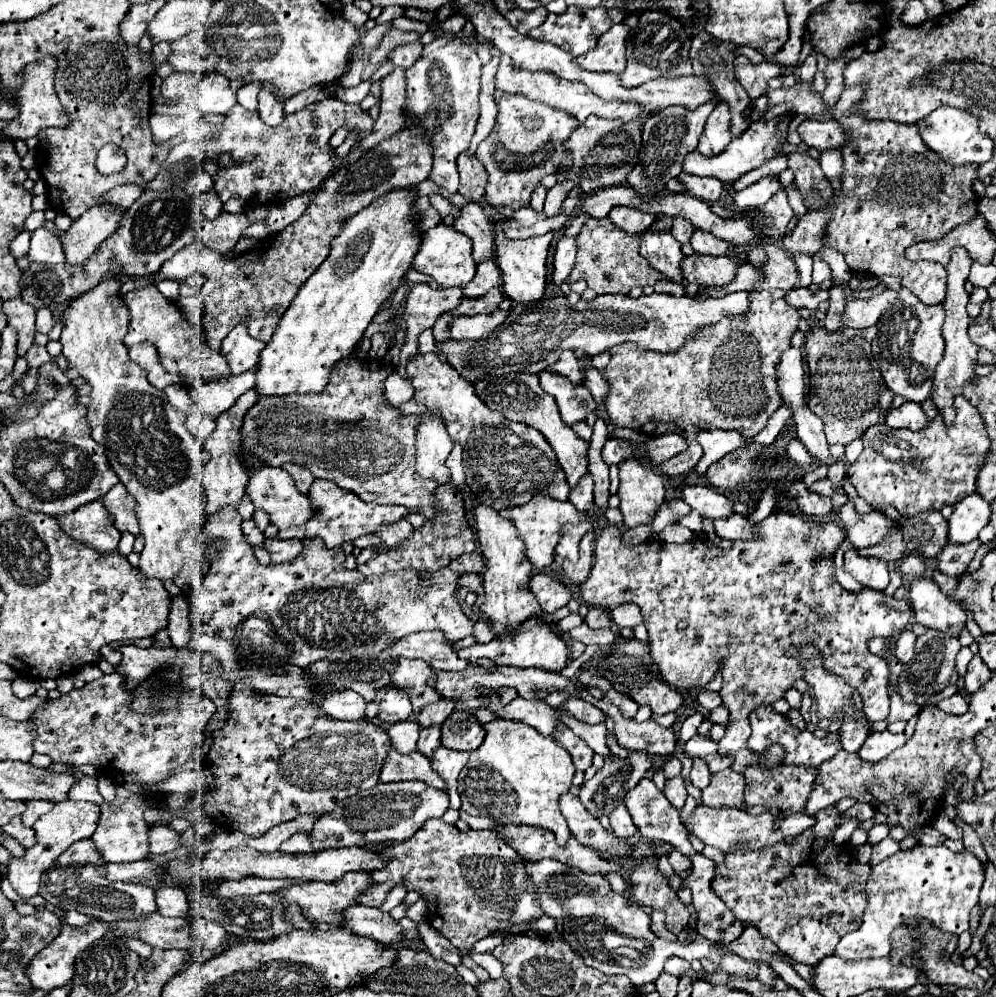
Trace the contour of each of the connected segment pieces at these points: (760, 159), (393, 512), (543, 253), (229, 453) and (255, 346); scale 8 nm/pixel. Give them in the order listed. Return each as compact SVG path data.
M760 119L760 121L752 123L750 129L748 129L746 133L742 133L740 137L736 137L736 139L728 145L728 149L726 149L724 153L714 155L714 157L704 157L704 155L700 155L698 151L692 151L692 153L688 153L688 157L686 157L686 161L684 161L684 171L690 173L690 175L700 175L700 177L710 175L710 177L720 179L722 183L732 183L732 181L736 181L740 175L744 175L744 173L748 173L748 171L760 167L764 161L768 161L768 159L772 159L774 155L778 155L776 151L778 151L778 147L780 147L782 143L778 143L778 137L776 137L776 129L778 129L778 127L776 127L776 125L778 125L778 119L774 119L774 121L764 121L764 119Z
M316 481L316 485L312 485L310 493L308 493L312 505L318 509L318 515L304 523L302 527L290 527L290 529L280 529L278 537L280 539L302 539L302 537L314 537L320 535L324 545L328 545L330 549L340 547L346 541L354 541L360 535L366 533L376 533L376 527L380 527L384 521L400 521L404 515L410 513L410 509L402 507L402 505L378 505L378 503L364 503L358 495L336 487L336 483L332 481Z
M496 223L496 259L502 271L502 289L508 299L516 303L534 303L540 301L546 293L546 259L552 241L552 233L540 237L528 237L522 241L510 241L502 233L502 225Z
M250 389L246 391L244 395L238 397L238 401L228 409L224 411L222 415L216 417L216 429L214 433L208 437L206 441L206 447L208 451L212 453L212 459L210 463L206 465L204 469L204 491L206 491L206 515L214 515L218 511L222 511L224 507L234 507L242 519L248 519L252 517L254 513L254 505L248 501L246 497L246 485L248 485L248 473L246 469L242 467L240 459L236 457L238 455L238 445L240 445L240 427L242 427L242 421L244 421L244 415L248 413L248 409L258 401L256 397L256 389Z
M236 325L236 327L226 335L226 339L222 341L220 353L222 353L224 359L228 361L232 375L240 375L240 373L244 373L244 371L256 367L258 355L260 355L260 351L264 349L264 345L266 345L264 341L252 339L252 337L248 335L248 331L244 329L244 325Z

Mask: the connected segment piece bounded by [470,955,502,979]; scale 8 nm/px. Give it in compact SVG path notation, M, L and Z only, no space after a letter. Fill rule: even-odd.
M470 955L480 967L484 967L490 975L490 979L502 977L502 963L494 955Z

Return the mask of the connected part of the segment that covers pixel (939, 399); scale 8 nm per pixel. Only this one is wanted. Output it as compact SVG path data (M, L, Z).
M956 247L952 249L952 257L950 257L950 263L946 265L946 273L948 273L948 289L946 289L946 299L944 299L944 325L942 325L942 337L944 337L944 343L946 343L946 353L944 353L944 359L938 363L936 367L936 377L934 377L934 387L932 387L932 401L934 405L938 405L938 409L944 413L944 419L946 423L950 425L952 419L954 419L954 409L952 409L952 403L954 403L954 397L958 393L962 393L964 385L976 375L974 369L976 369L976 353L978 353L978 347L970 341L968 337L968 327L970 327L970 317L966 313L966 303L968 303L968 293L964 289L964 283L968 279L968 273L970 273L970 267L972 267L972 259L968 257L968 251L962 249L962 247Z

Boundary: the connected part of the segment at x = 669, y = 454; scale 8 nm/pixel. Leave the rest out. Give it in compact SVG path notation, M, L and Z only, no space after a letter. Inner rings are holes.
M666 433L666 435L660 435L660 437L650 439L650 443L646 447L648 447L648 459L652 463L662 465L664 461L676 457L678 453L684 453L684 449L688 445L686 445L684 437L680 437L676 433Z

